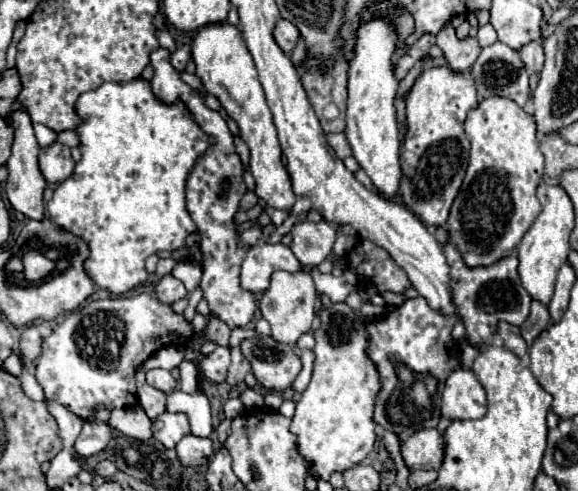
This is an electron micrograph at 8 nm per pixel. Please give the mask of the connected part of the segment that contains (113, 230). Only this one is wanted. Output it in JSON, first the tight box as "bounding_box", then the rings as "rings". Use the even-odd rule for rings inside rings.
{"bounding_box":[46,77,210,295],"rings":[[[142,77],[128,83],[108,81],[98,89],[86,91],[78,97],[74,111],[84,121],[74,129],[80,139],[82,159],[76,163],[72,175],[54,189],[54,197],[46,203],[46,209],[60,229],[86,241],[90,255],[84,261],[84,269],[96,289],[120,295],[148,279],[144,267],[148,255],[160,249],[176,251],[196,231],[186,211],[186,179],[210,143],[182,101],[162,103],[154,95],[150,81]]]}

